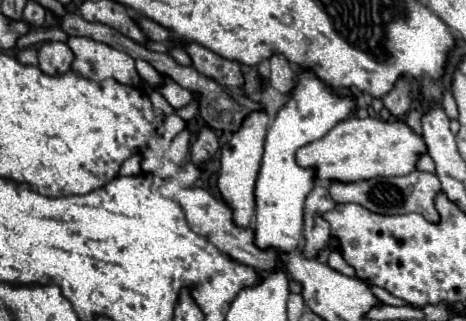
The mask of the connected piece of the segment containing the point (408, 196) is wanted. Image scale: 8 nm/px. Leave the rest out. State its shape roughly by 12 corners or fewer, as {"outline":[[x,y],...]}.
{"outline":[[398,178],[328,184],[334,202],[376,214],[416,212],[434,224],[440,180]]}

